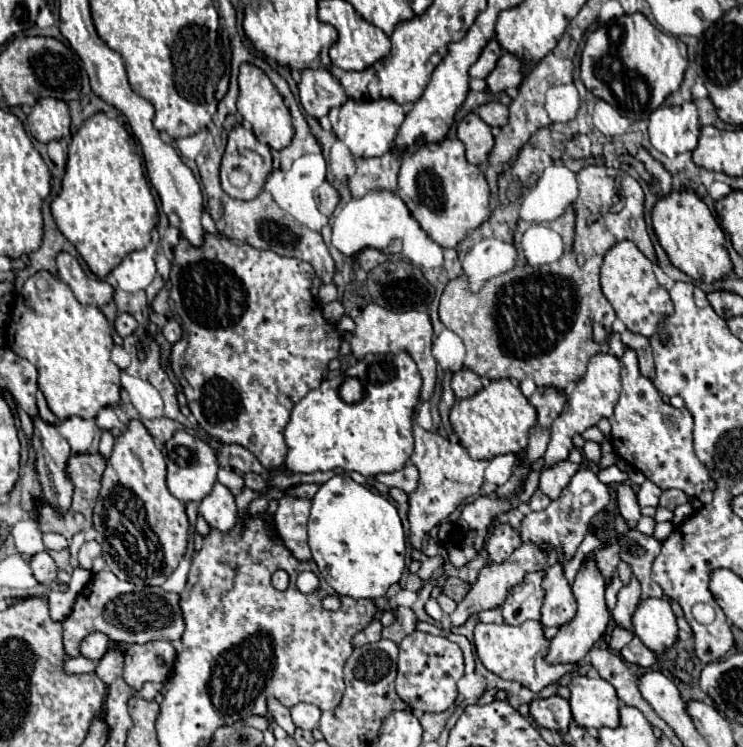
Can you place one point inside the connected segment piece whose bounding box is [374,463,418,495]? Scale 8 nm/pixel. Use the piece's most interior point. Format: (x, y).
(406, 479)

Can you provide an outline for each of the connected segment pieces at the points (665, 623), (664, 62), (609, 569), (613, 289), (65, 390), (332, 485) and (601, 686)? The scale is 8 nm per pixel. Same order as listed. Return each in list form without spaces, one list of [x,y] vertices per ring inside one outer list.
[[[666,599],[642,601],[634,613],[632,623],[634,635],[638,635],[642,643],[658,655],[674,647],[678,639],[676,615],[672,613],[672,607]]]
[[[632,13],[602,23],[594,33],[588,35],[586,47],[582,51],[582,81],[594,97],[610,103],[626,119],[646,121],[670,93],[680,89],[686,65],[686,45],[678,37],[656,29],[642,13]]]
[[[612,543],[612,545],[606,545],[604,549],[596,549],[596,551],[592,551],[592,553],[586,555],[586,557],[590,557],[590,559],[596,561],[596,567],[602,573],[606,585],[610,585],[610,581],[616,577],[616,567],[620,563],[620,559],[618,559],[618,547],[620,547],[618,543]]]
[[[632,241],[616,243],[606,253],[602,265],[602,291],[612,303],[616,317],[628,327],[628,331],[644,337],[652,337],[662,327],[664,319],[674,313],[668,291],[656,281],[654,263],[646,259],[644,253]]]
[[[48,271],[34,273],[22,287],[22,291],[16,297],[16,305],[12,311],[12,321],[8,327],[8,345],[10,349],[28,359],[38,369],[38,383],[40,391],[44,393],[50,411],[58,419],[68,417],[82,417],[82,419],[94,419],[100,409],[104,407],[116,407],[120,401],[120,369],[110,359],[114,339],[110,331],[110,323],[102,315],[102,311],[94,305],[80,305],[74,297],[72,289],[54,277]]]
[[[332,477],[312,497],[308,541],[312,559],[338,595],[354,599],[384,597],[388,587],[402,577],[406,539],[396,507],[386,497],[358,485],[350,477]]]
[[[574,677],[568,685],[572,697],[570,707],[580,727],[618,727],[620,699],[616,689],[602,677]]]

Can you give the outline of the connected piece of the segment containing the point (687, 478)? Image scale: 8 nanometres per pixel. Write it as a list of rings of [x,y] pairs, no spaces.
[[[626,349],[620,363],[622,363],[622,387],[624,389],[622,389],[622,397],[614,409],[614,415],[610,417],[614,453],[618,457],[622,457],[626,463],[630,463],[634,469],[642,471],[646,475],[646,479],[656,483],[662,491],[676,487],[676,489],[682,489],[688,497],[698,497],[702,493],[702,489],[714,489],[712,479],[706,475],[706,467],[700,463],[700,459],[694,455],[694,449],[692,449],[692,415],[690,415],[690,411],[676,409],[662,399],[662,395],[652,385],[652,381],[640,373],[638,355],[634,349]]]

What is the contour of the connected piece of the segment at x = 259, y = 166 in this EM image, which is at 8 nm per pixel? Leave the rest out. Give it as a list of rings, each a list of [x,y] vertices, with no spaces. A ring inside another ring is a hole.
[[[242,125],[234,127],[228,135],[226,153],[222,157],[220,169],[222,189],[234,199],[254,199],[258,191],[262,191],[266,175],[270,171],[272,171],[270,149],[264,143],[260,143],[250,129],[244,129]],[[236,169],[246,171],[250,175],[250,181],[244,187],[234,187],[230,181],[230,173]]]

